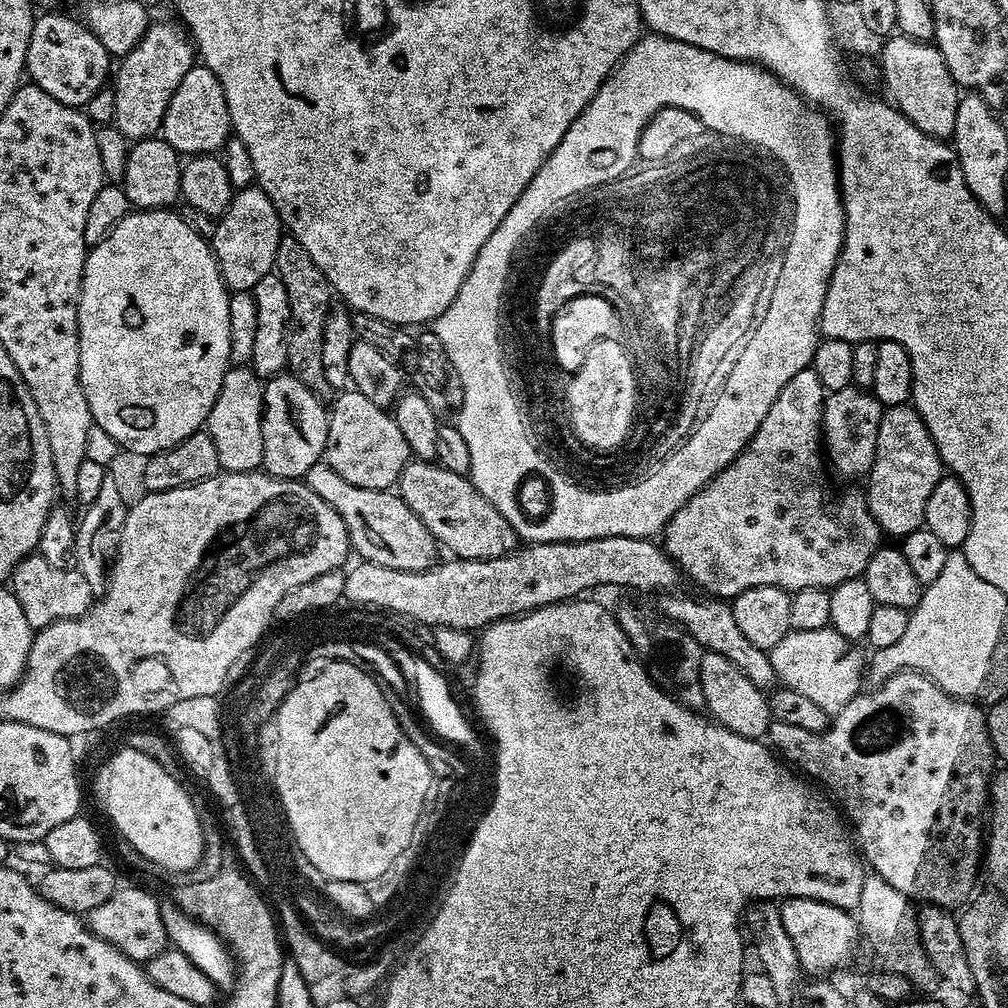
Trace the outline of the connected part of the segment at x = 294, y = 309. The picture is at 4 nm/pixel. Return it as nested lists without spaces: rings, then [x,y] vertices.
[[[291,234],[281,235],[274,271],[282,278],[282,286],[286,286],[286,298],[290,298],[290,318],[286,334],[287,371],[297,376],[312,392],[327,393],[329,387],[322,366],[322,330],[324,319],[330,311],[328,303],[334,300],[332,286],[326,274],[318,270],[314,258],[306,254],[306,246],[302,246],[302,242],[298,242]]]

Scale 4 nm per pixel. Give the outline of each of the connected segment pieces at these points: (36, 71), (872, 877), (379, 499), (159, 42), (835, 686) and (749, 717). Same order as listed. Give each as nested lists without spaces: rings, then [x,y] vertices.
[[[60,12],[37,15],[32,22],[24,66],[27,79],[46,90],[50,98],[58,98],[58,102],[71,108],[83,109],[90,102],[90,98],[94,98],[94,94],[98,94],[98,90],[102,90],[109,83],[110,57],[106,46],[98,42],[87,24],[77,17],[76,20],[72,16],[63,16]]]
[[[870,872],[865,875],[862,884],[862,895],[859,906],[856,909],[856,917],[859,923],[859,933],[868,942],[873,952],[880,956],[881,969],[885,972],[898,971],[910,976],[913,985],[918,984],[928,996],[937,995],[942,988],[943,980],[934,966],[926,958],[926,952],[922,948],[920,935],[918,934],[917,909],[915,903],[895,890],[890,882],[886,882],[880,875]]]
[[[326,462],[310,466],[310,470],[302,477],[318,498],[322,498],[342,518],[348,531],[348,543],[351,551],[356,552],[361,561],[378,566],[390,566],[390,570],[426,570],[437,563],[438,545],[430,530],[406,506],[399,494],[382,488],[359,488],[346,478],[342,478]]]
[[[149,23],[146,34],[142,34],[142,42],[122,57],[117,72],[115,69],[114,126],[129,142],[147,140],[160,132],[166,106],[170,106],[178,82],[182,82],[194,66],[194,48],[189,33],[176,24]]]
[[[829,626],[822,630],[798,630],[788,632],[778,646],[770,650],[776,679],[785,688],[798,690],[806,698],[814,698],[830,714],[846,706],[862,691],[862,681],[866,676],[866,656],[859,652],[853,641],[847,640]]]
[[[705,651],[700,667],[700,685],[707,715],[717,724],[751,740],[767,737],[773,719],[765,689],[754,686],[754,682],[750,682],[750,678],[746,678],[746,674],[742,674],[742,670],[730,662],[730,658],[717,652]]]

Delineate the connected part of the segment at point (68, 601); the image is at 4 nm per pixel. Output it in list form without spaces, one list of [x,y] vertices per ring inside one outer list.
[[[29,554],[15,561],[10,572],[10,587],[16,593],[26,614],[26,622],[30,622],[33,630],[45,628],[55,620],[74,620],[77,616],[84,615],[94,603],[93,581],[75,567],[50,566],[50,562],[46,562],[46,558],[39,554]]]

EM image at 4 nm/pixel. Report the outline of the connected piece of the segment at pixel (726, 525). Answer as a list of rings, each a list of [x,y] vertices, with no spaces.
[[[810,366],[798,370],[798,374],[794,374],[794,378],[790,378],[790,382],[786,382],[786,386],[782,386],[778,398],[774,398],[774,406],[770,406],[770,414],[766,414],[766,418],[762,418],[762,426],[758,426],[754,438],[750,438],[750,442],[740,451],[738,458],[734,458],[734,462],[727,464],[705,488],[698,490],[669,518],[662,533],[662,547],[681,573],[687,579],[689,576],[704,591],[701,593],[712,598],[734,598],[754,586],[778,586],[791,594],[803,588],[831,590],[837,588],[842,582],[863,577],[866,562],[870,562],[876,549],[881,547],[882,533],[874,514],[870,514],[863,491],[844,492],[841,496],[832,496],[828,500],[827,490],[819,484],[820,460],[822,464],[822,429],[820,423],[824,413],[825,395],[822,382],[818,382],[818,374],[814,374],[814,370]]]

